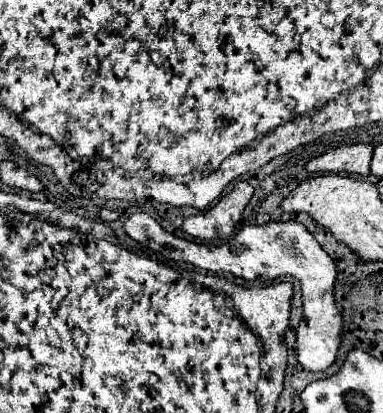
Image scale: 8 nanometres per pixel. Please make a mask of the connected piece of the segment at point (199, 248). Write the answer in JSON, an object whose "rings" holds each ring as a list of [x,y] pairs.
{"rings":[[[145,212],[131,214],[123,222],[123,228],[127,236],[163,254],[167,260],[189,262],[207,272],[233,274],[245,280],[255,280],[259,276],[265,280],[275,280],[279,276],[297,278],[303,290],[303,304],[309,304],[309,312],[303,312],[303,322],[297,328],[297,360],[305,370],[311,372],[321,372],[335,362],[341,338],[341,314],[337,312],[333,300],[337,268],[329,254],[319,246],[319,242],[301,222],[289,220],[289,222],[269,222],[265,226],[243,226],[241,232],[233,237],[233,242],[221,246],[197,244],[193,240],[177,238],[163,230],[157,221]]]}

